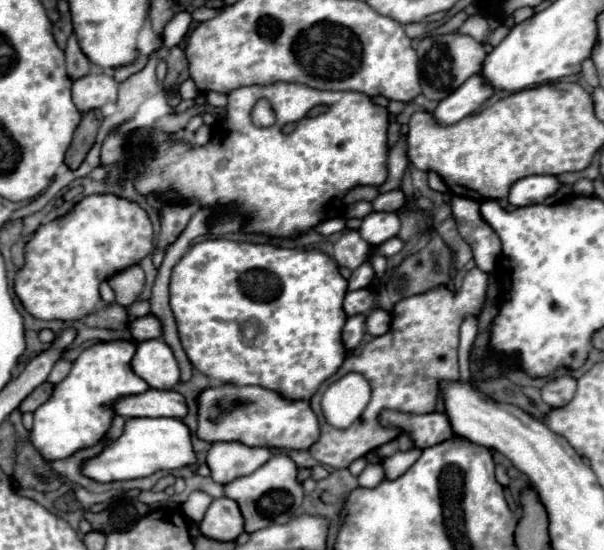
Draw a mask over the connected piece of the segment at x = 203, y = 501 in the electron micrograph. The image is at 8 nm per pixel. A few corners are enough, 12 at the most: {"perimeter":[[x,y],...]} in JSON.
{"perimeter":[[193,492],[183,504],[187,518],[199,524],[211,500],[205,492]]}

